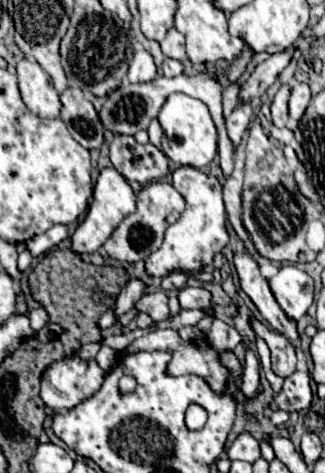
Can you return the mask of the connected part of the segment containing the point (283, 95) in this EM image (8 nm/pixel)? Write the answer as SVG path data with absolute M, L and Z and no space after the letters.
M281 86L271 102L271 118L277 128L285 128L287 124L287 100L289 100L289 86Z

